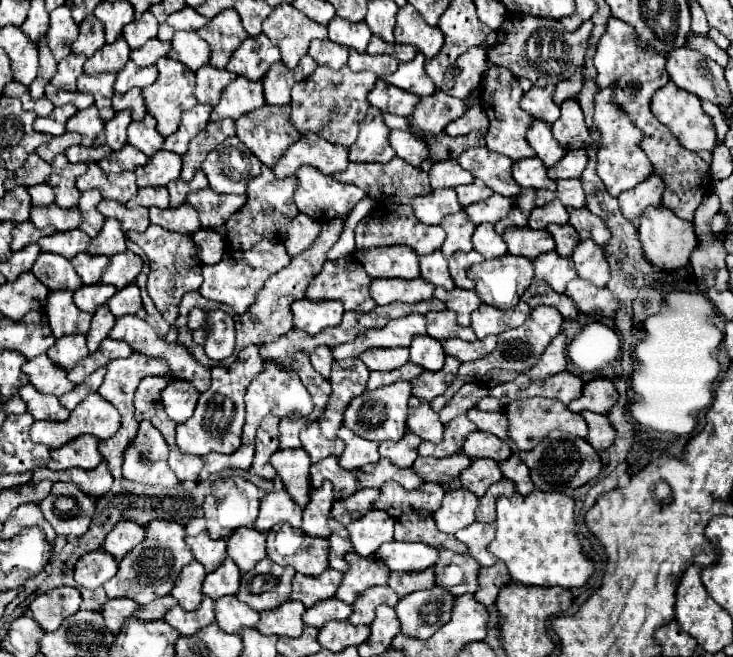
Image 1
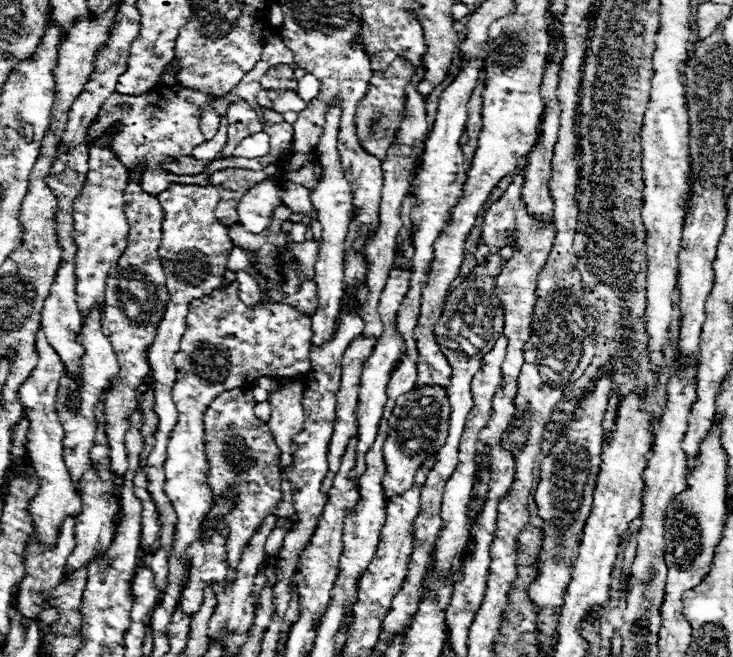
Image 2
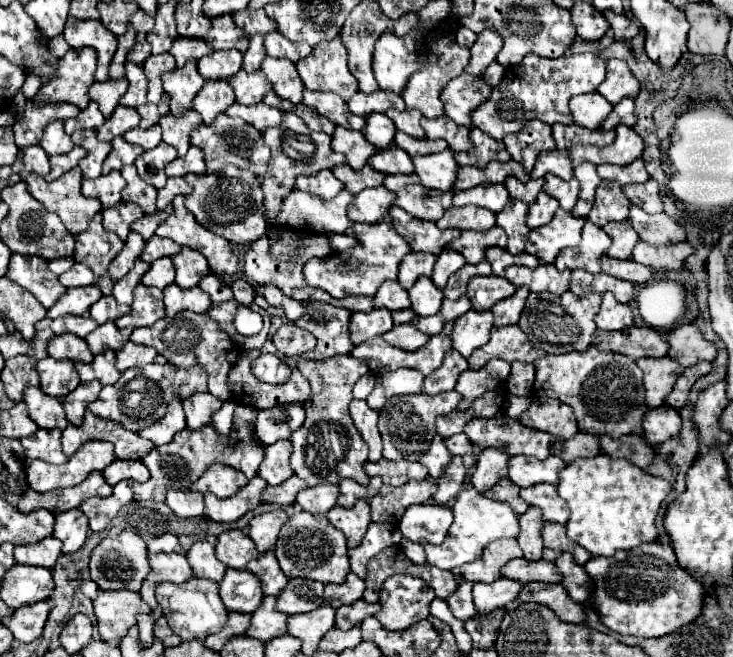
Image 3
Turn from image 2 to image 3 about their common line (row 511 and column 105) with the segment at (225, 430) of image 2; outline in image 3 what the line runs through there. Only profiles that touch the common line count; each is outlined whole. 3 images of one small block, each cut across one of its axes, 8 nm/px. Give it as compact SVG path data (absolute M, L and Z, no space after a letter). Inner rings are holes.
M100 212L94 216L86 232L74 236L74 242L76 242L74 260L86 264L96 278L102 278L108 274L110 262L118 256L118 252L124 246L124 242L118 236L104 232Z

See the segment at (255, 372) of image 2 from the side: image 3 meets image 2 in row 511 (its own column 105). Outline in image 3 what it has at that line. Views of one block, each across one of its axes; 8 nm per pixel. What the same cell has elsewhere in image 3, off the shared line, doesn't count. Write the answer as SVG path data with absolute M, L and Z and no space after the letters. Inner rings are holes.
M112 170L110 174L102 174L94 180L84 180L82 192L84 192L84 196L98 198L102 202L102 208L114 208L116 204L122 202L124 186L126 186L126 182L120 176L120 172Z

